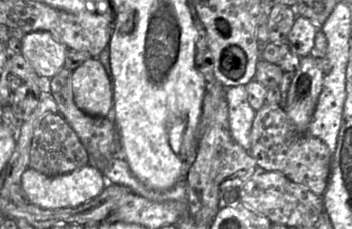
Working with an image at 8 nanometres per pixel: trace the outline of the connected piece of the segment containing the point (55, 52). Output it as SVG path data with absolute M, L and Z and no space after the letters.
M47 31L26 33L21 40L21 54L40 77L48 79L65 66L68 48Z

